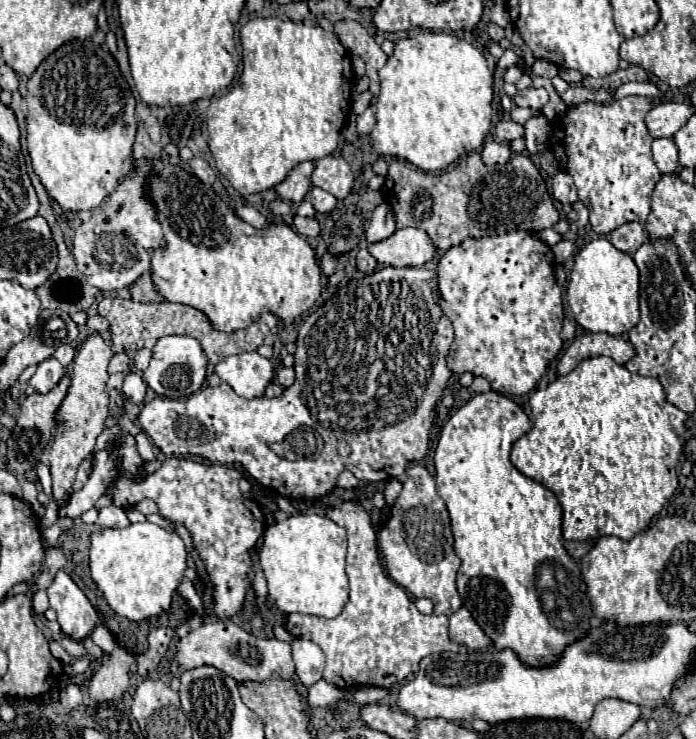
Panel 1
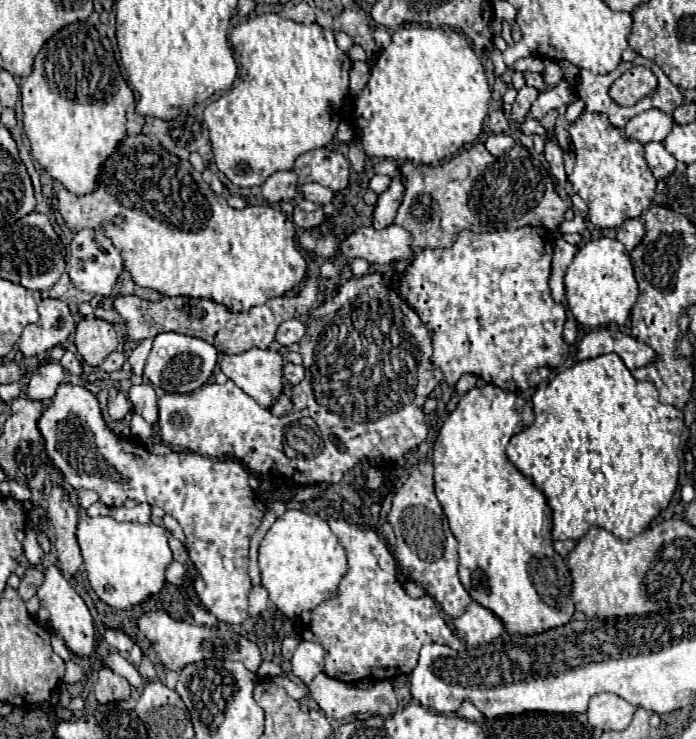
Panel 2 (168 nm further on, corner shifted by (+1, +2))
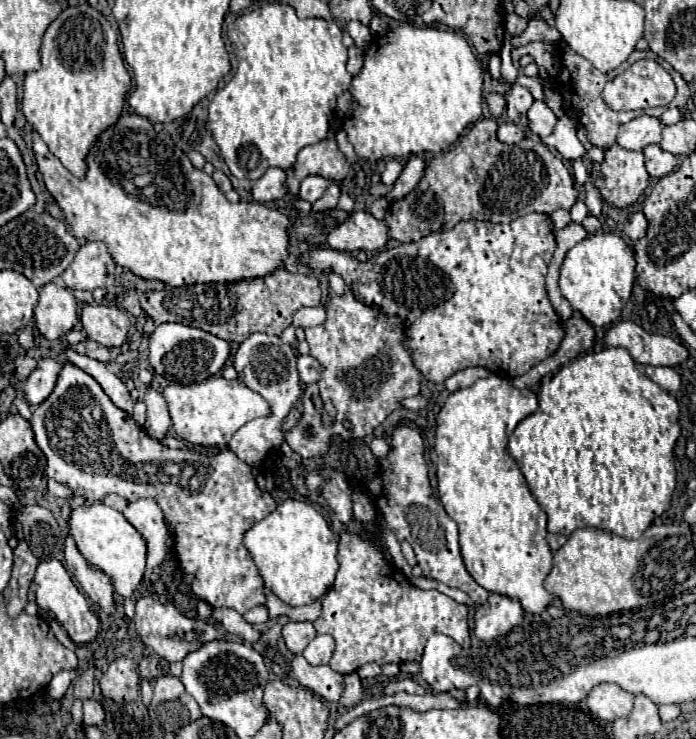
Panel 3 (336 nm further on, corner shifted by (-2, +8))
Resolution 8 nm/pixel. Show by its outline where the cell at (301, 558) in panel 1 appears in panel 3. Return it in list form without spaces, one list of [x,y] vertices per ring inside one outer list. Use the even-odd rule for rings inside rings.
[[[285,500],[275,512],[251,526],[243,544],[247,546],[265,586],[285,604],[303,606],[325,594],[337,574],[337,540],[325,518],[307,502]]]

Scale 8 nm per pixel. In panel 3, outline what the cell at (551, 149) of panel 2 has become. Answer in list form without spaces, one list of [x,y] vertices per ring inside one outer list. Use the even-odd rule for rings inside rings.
[[[535,100],[535,102],[533,102],[531,110],[527,112],[527,118],[529,118],[529,128],[531,128],[531,132],[535,132],[535,134],[539,134],[539,136],[551,134],[553,128],[555,128],[555,122],[557,122],[555,114],[553,114],[553,112],[549,110],[549,106],[547,106],[545,102],[541,102],[541,100]]]

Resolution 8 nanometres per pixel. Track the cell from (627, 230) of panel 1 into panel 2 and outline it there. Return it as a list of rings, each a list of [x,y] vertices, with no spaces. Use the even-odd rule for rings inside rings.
[[[630,218],[616,230],[616,238],[624,244],[624,248],[628,252],[632,252],[640,244],[644,234],[646,234],[646,228],[644,228],[640,218]]]

